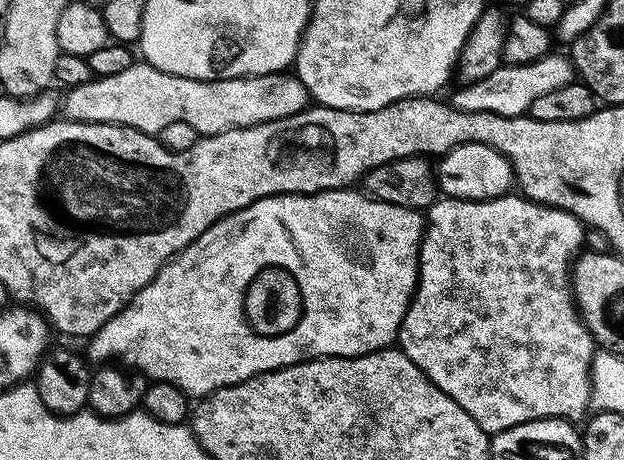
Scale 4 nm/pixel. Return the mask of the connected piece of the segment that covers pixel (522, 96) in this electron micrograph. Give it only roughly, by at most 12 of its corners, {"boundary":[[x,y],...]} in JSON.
{"boundary":[[557,52],[501,64],[452,97],[464,112],[523,117],[536,96],[575,81]]}

